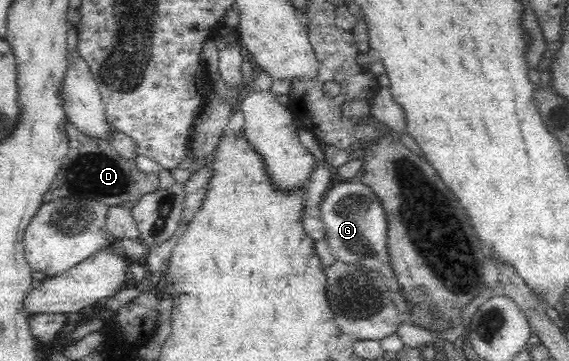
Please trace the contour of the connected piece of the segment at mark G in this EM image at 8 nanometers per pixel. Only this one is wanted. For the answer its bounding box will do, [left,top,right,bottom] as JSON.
[316,181,417,324]

